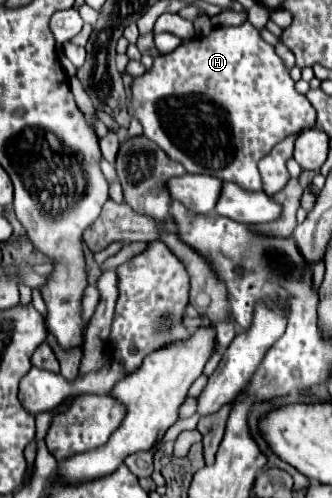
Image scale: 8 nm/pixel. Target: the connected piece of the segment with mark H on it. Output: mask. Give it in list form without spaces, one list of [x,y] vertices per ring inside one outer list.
[[[248,20],[240,26],[216,26],[208,36],[192,38],[174,52],[154,58],[150,72],[134,78],[130,88],[132,98],[128,102],[128,112],[142,124],[148,140],[156,142],[190,174],[216,176],[246,190],[262,190],[258,162],[270,154],[276,144],[298,134],[302,128],[312,128],[316,122],[316,110],[306,96],[296,92],[290,70],[274,52],[274,46],[264,42]]]

